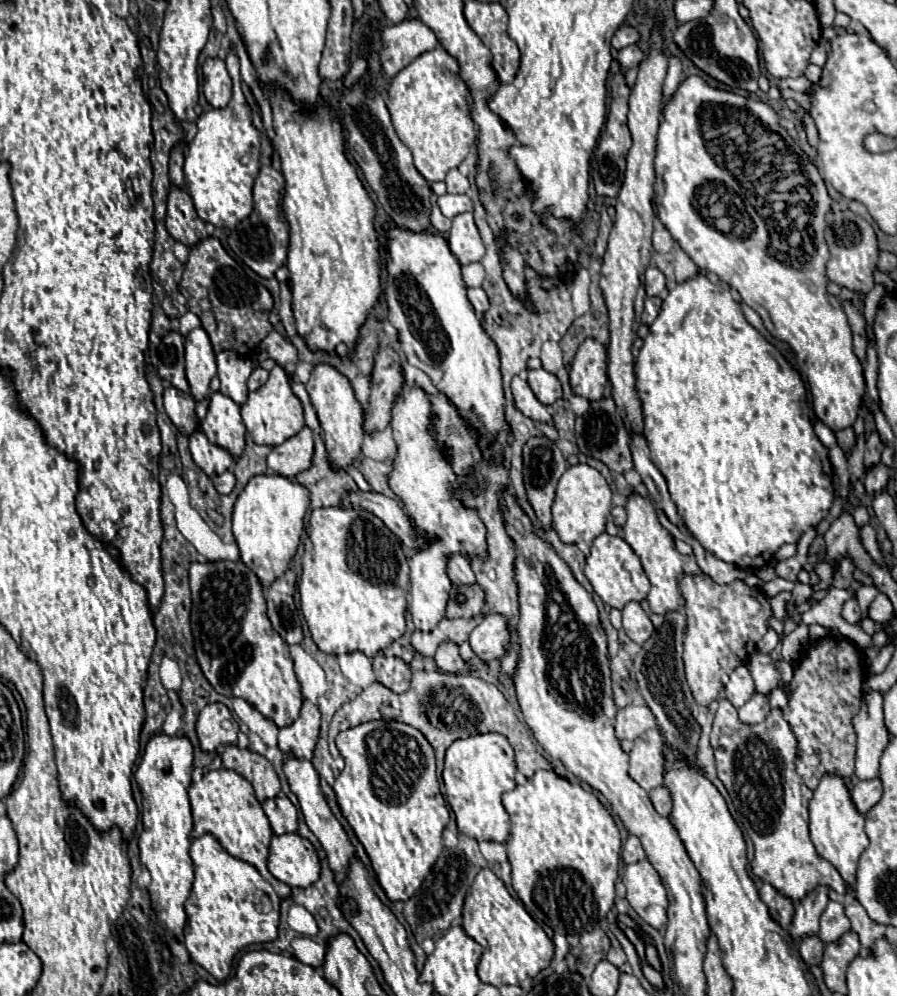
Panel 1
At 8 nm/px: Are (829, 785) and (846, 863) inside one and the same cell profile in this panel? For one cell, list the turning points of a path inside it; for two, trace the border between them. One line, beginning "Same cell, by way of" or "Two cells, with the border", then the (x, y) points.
Same cell, by way of (834, 824)

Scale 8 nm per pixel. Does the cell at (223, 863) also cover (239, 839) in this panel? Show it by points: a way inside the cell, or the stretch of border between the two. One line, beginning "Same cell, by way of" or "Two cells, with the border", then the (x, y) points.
Two cells, with the border (191, 840), (198, 839), (202, 835), (214, 835), (220, 842), (220, 845), (232, 857), (253, 865), (258, 870), (258, 873), (272, 885), (281, 900)

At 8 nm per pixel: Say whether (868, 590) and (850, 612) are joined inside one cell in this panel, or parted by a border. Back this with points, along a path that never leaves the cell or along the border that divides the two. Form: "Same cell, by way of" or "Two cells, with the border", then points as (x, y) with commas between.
Two cells, with the border (854, 597), (857, 599), (857, 604), (861, 613), (861, 617), (859, 618), (859, 620)

